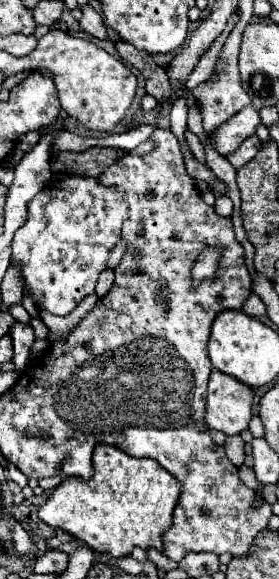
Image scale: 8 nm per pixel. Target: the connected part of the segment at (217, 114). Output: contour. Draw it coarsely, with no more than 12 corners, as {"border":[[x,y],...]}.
{"border":[[240,20],[218,54],[218,80],[194,88],[206,132],[250,104],[240,86]]}

